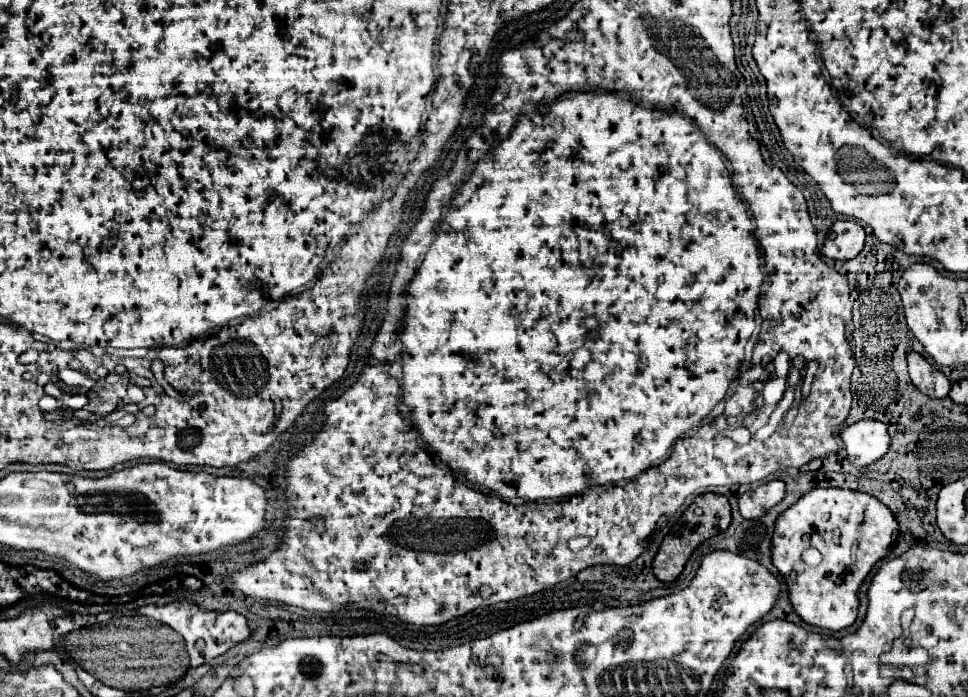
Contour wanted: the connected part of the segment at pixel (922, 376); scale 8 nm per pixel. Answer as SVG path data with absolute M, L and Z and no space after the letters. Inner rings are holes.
M909 350L907 352L907 364L909 364L909 376L911 382L929 398L945 398L949 394L951 382L949 378L937 370L933 364L929 364L919 352Z

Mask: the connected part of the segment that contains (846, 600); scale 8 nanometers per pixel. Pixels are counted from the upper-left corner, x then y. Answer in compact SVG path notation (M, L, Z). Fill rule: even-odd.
M831 486L811 488L807 494L803 494L799 502L795 502L781 516L777 516L775 532L771 538L771 560L787 582L793 610L799 612L799 616L803 614L803 620L817 628L827 628L827 630L849 628L857 620L857 612L859 612L859 598L857 598L859 586L863 584L871 568L889 554L895 538L895 530L899 530L895 516L875 496L853 492L847 488L831 488ZM807 548L817 548L821 552L823 558L817 566L809 566L801 560L801 554Z

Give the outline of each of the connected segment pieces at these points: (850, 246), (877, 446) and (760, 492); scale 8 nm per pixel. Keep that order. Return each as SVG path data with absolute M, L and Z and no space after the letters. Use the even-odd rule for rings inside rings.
M835 222L823 242L821 254L835 260L851 260L863 250L865 230L859 222Z
M859 420L843 428L839 436L845 444L849 462L857 466L869 466L877 462L887 454L891 444L887 426L879 420Z
M771 480L755 490L745 492L739 498L739 512L747 520L759 518L759 516L763 516L763 512L767 512L769 508L779 504L783 500L783 496L785 496L785 484L781 480Z

